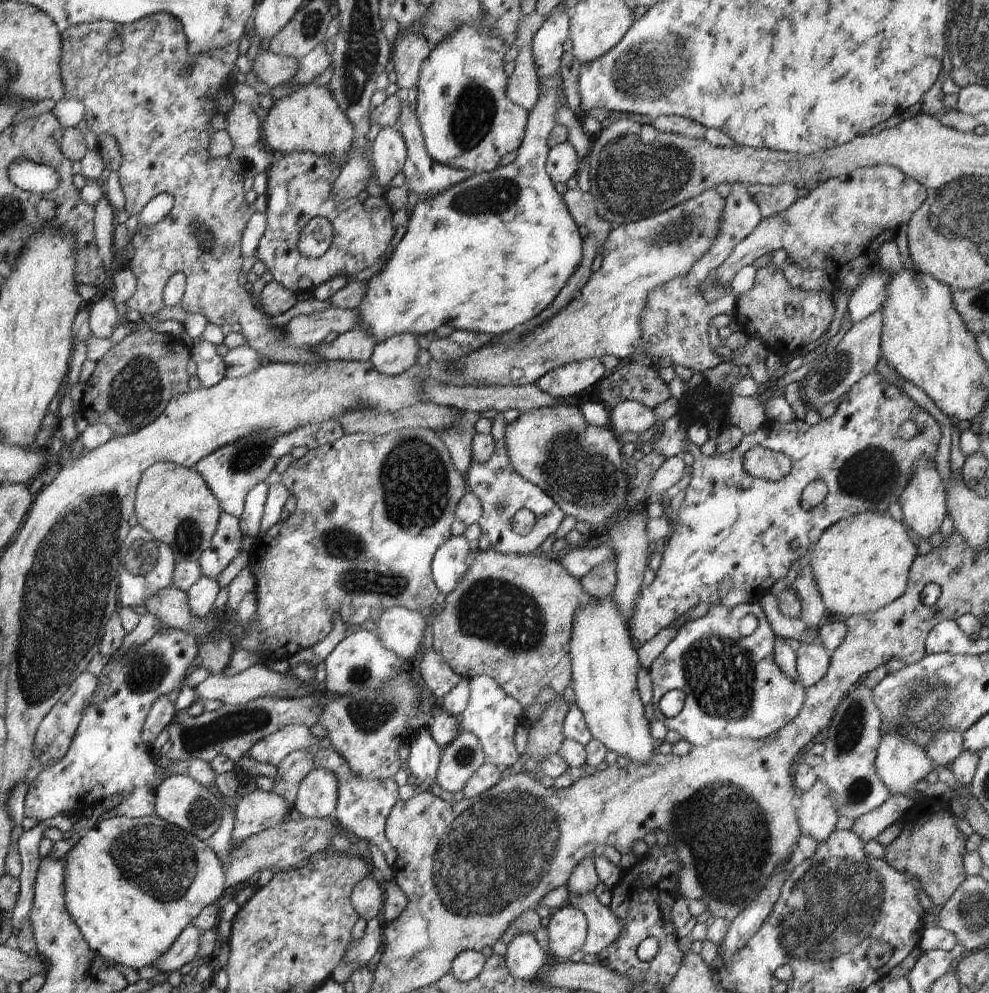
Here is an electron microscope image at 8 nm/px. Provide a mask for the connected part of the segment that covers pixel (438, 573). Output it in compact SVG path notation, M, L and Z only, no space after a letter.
M451 535L446 542L442 543L442 546L438 547L431 564L431 575L441 596L446 596L456 588L456 583L464 576L465 570L467 569L466 558L470 554L470 545L464 535Z

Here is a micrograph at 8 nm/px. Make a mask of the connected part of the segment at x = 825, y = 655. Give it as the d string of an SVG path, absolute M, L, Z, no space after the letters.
M820 643L801 645L796 657L797 680L804 688L815 685L826 676L830 663L831 653Z

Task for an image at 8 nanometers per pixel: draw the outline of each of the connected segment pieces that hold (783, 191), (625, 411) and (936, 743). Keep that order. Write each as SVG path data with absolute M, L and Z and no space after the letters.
M792 183L779 185L753 184L747 186L748 196L758 205L762 218L768 218L774 213L781 213L797 198L798 186Z
M620 401L609 409L609 424L616 434L632 432L643 437L647 431L658 425L655 412L636 401Z
M952 729L940 731L925 746L925 753L936 764L950 767L951 762L960 756L962 743L963 738L958 731Z

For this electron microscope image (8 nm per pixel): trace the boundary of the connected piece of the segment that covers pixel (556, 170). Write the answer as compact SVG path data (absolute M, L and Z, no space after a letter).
M569 141L549 148L545 169L554 184L568 182L570 178L577 176L579 168L576 151Z

